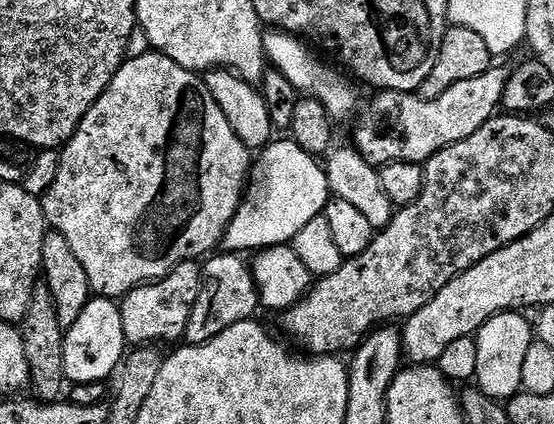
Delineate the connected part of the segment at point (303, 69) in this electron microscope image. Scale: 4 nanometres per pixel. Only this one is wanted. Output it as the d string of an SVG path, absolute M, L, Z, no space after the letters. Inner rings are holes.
M269 30L264 36L264 53L267 62L275 70L280 71L282 77L286 77L286 81L290 81L290 85L294 85L296 92L301 96L317 99L333 120L340 121L340 119L348 118L351 120L357 114L356 91L348 84L349 76L341 73L335 66L333 66L334 68L327 67L315 55L317 52L303 38L289 35L286 31Z

